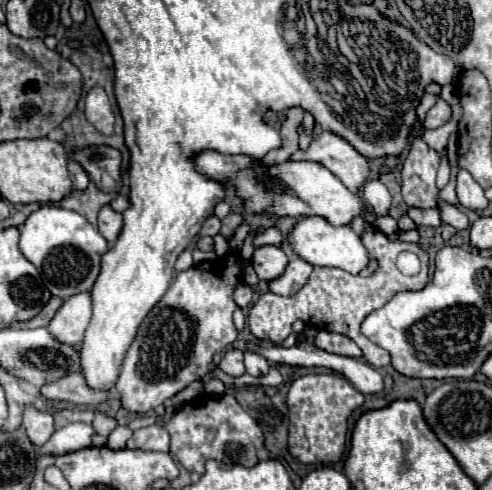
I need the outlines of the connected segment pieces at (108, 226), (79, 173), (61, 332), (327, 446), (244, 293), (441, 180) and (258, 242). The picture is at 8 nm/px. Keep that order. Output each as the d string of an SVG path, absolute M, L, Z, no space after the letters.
M103 205L101 211L99 211L99 233L107 239L109 247L115 245L121 227L123 227L123 217L121 217L121 213L113 211L111 205Z
M71 159L71 181L73 181L73 187L75 187L77 191L85 191L87 185L89 185L87 173L85 173L85 171L79 167L79 163L75 163L73 159Z
M79 293L71 299L65 299L63 307L55 313L47 331L59 341L73 347L79 347L83 341L83 333L91 319L91 295Z
M311 373L295 379L287 395L291 455L305 465L337 463L343 457L347 443L347 419L363 403L363 393L335 373Z
M239 283L235 289L233 289L233 301L241 307L241 309L247 309L251 305L251 287L245 285L245 283Z
M447 149L441 154L440 165L437 172L436 183L437 187L441 190L450 179L450 167L448 162Z
M271 227L271 229L265 229L261 235L255 237L255 247L261 247L261 245L281 245L281 233Z

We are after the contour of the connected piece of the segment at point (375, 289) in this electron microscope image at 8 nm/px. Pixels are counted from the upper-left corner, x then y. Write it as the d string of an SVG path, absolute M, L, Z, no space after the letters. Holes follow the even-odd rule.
M371 223L365 225L365 233L361 235L361 241L369 253L371 259L379 263L377 271L369 277L361 275L351 275L343 269L325 269L325 267L315 267L307 283L323 283L323 329L331 333L341 333L353 339L361 349L363 349L363 359L369 361L373 367L385 367L391 363L391 355L385 349L379 349L379 345L371 343L365 335L361 335L359 325L361 321L375 309L379 309L383 303L387 303L393 295L399 291L421 291L427 285L427 265L429 265L429 255L423 247L417 243L405 243L405 241L391 241L385 233L375 229ZM401 251L413 251L421 259L421 271L413 277L405 277L397 265L395 259Z

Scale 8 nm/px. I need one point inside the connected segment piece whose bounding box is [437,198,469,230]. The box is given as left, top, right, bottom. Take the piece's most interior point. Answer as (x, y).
(451, 214)

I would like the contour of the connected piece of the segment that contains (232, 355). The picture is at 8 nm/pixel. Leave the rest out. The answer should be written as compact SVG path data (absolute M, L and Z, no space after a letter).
M229 349L229 351L223 355L223 359L221 359L221 363L219 363L219 369L225 371L227 375L231 375L231 377L243 375L243 373L245 373L243 351L239 351L239 349Z

